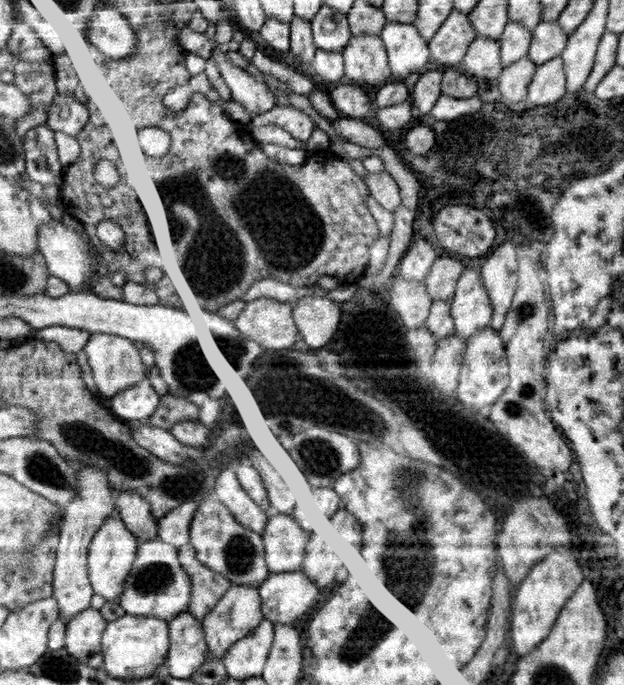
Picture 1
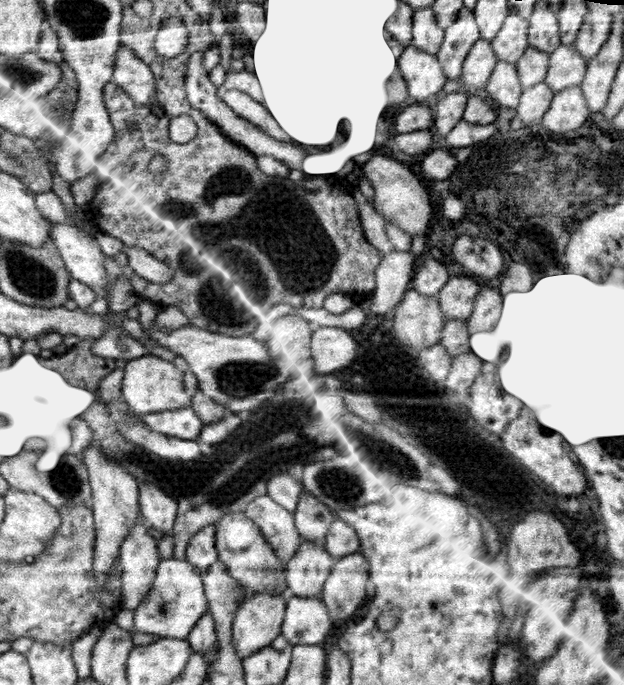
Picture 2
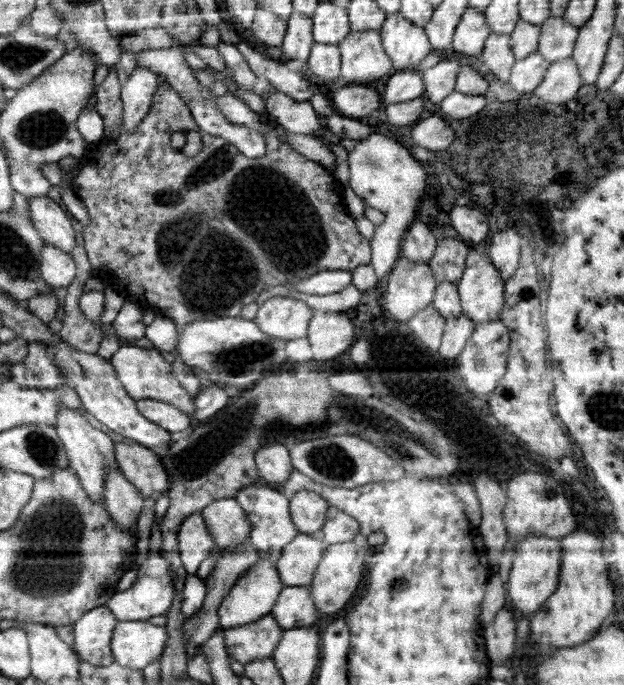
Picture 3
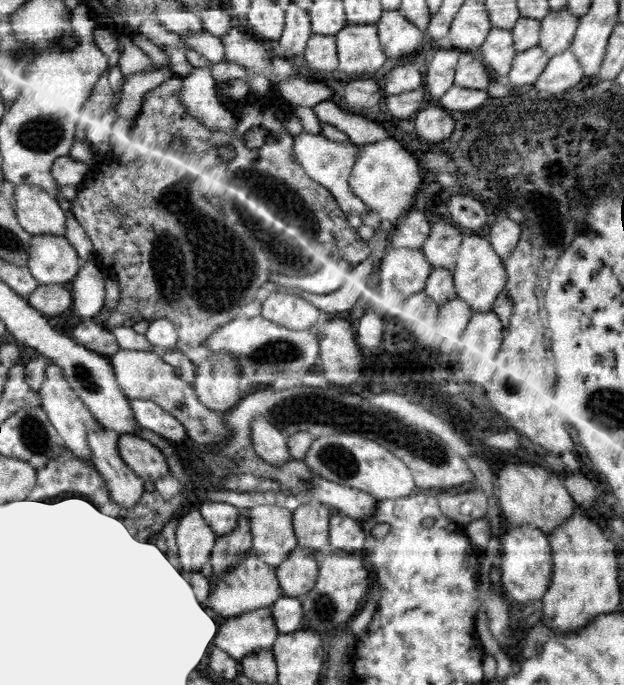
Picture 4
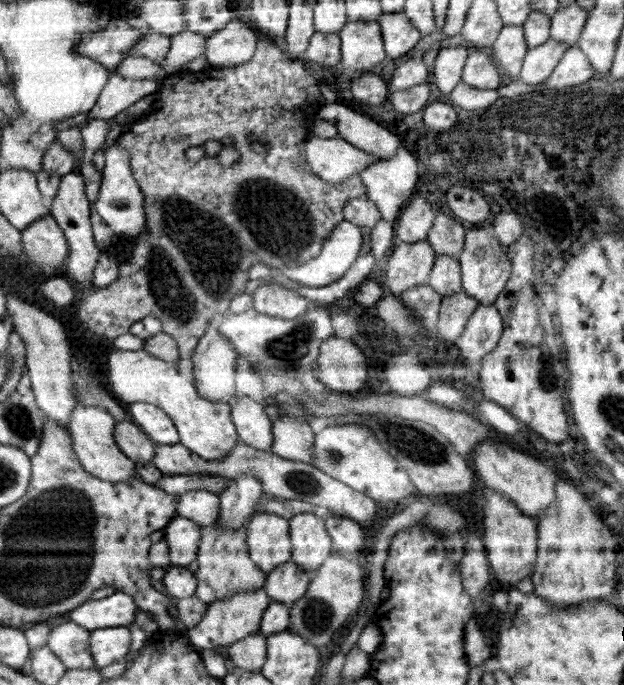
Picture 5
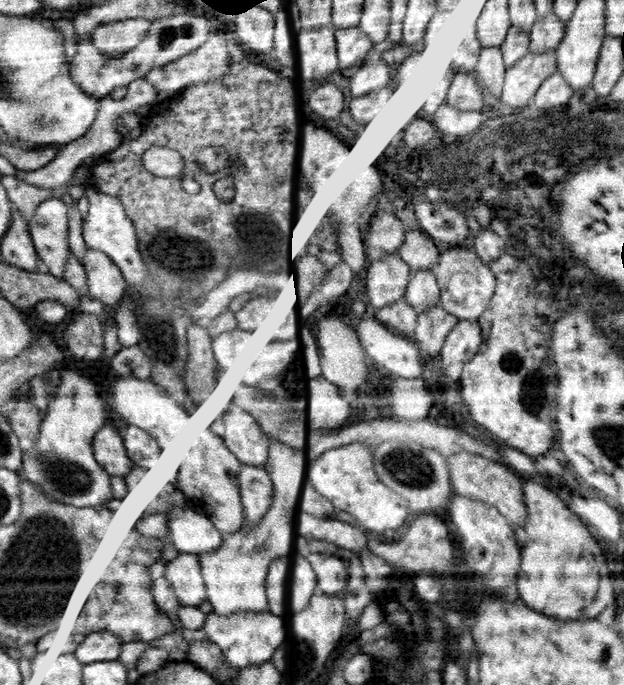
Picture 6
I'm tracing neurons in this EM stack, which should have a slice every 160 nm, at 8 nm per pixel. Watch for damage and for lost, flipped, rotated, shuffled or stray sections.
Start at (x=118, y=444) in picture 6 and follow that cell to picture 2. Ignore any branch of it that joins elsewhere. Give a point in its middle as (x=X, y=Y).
(x=157, y=510)

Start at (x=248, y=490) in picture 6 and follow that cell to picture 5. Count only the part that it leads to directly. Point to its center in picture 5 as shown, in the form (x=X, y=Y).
(x=238, y=502)

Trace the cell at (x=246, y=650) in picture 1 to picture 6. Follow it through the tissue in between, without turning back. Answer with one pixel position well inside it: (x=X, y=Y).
(x=248, y=639)

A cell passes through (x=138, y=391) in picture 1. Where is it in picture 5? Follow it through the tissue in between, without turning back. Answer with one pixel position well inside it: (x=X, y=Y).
(x=153, y=420)

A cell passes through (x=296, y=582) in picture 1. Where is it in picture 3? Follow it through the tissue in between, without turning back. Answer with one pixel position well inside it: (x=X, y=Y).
(x=295, y=608)

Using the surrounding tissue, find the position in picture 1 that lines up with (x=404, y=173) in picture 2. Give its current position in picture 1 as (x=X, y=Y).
(x=389, y=141)

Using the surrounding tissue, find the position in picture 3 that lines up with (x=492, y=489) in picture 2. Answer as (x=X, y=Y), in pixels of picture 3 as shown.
(x=488, y=464)

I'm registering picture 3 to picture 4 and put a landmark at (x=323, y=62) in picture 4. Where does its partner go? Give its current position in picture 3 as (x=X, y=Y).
(x=327, y=64)

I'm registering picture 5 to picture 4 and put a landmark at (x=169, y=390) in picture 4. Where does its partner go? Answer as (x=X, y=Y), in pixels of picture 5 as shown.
(x=165, y=388)

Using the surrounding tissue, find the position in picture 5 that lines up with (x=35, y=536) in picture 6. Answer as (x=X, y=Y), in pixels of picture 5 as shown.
(x=45, y=510)

